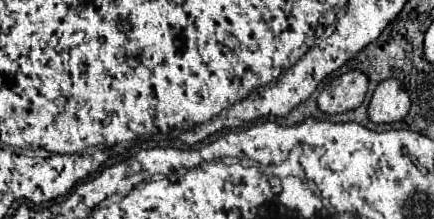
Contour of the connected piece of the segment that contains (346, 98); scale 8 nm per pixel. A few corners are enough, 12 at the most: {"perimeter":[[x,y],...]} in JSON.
{"perimeter":[[349,71],[331,81],[317,107],[337,115],[359,107],[369,79]]}

